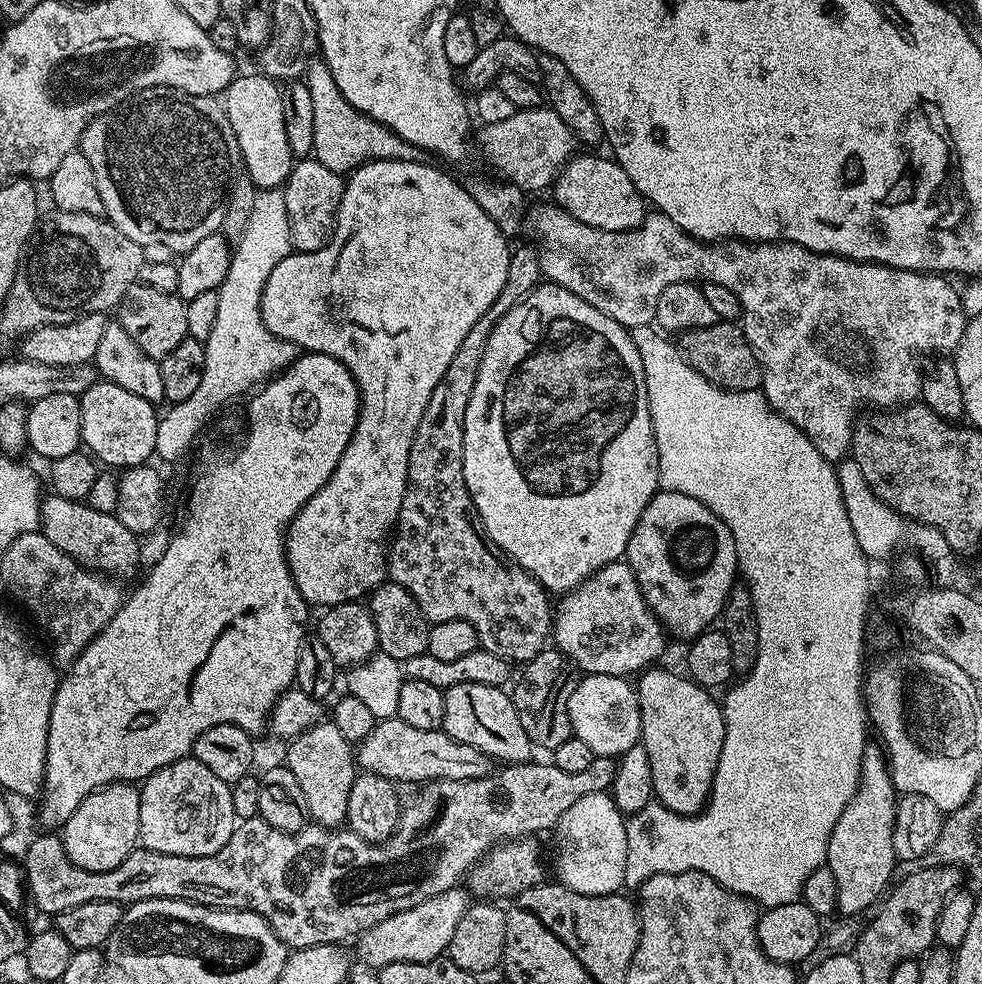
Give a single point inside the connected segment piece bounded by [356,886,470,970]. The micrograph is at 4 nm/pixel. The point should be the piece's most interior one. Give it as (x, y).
(421, 934)

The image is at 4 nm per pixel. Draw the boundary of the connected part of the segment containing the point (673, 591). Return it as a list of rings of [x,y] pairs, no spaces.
[[[657,491],[656,497],[648,503],[646,510],[642,510],[642,518],[638,518],[638,526],[634,526],[634,534],[630,534],[630,542],[628,543],[628,551],[626,553],[626,562],[634,570],[634,574],[638,578],[638,586],[642,590],[642,594],[646,598],[646,602],[650,606],[652,613],[660,619],[664,625],[665,633],[677,636],[683,642],[691,642],[702,633],[709,631],[719,621],[720,612],[724,609],[726,598],[730,594],[730,590],[738,580],[738,561],[736,559],[736,547],[734,546],[734,538],[730,534],[730,530],[719,520],[716,515],[711,512],[702,502],[698,502],[698,498],[690,498],[681,492]]]

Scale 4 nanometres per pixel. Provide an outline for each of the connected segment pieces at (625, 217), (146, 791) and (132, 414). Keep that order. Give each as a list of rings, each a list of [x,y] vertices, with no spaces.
[[[573,156],[556,177],[555,203],[578,218],[578,222],[586,222],[586,226],[594,226],[598,230],[628,232],[631,228],[639,228],[646,215],[645,193],[644,196],[640,193],[643,191],[615,159],[605,156]]]
[[[194,758],[162,766],[139,785],[139,790],[139,843],[155,852],[179,856],[214,854],[226,846],[238,823],[230,785]]]
[[[89,383],[88,388],[79,395],[83,447],[101,465],[109,464],[107,467],[112,470],[149,463],[153,459],[158,438],[160,416],[157,405],[146,402],[146,398],[138,398],[138,394],[130,394],[130,390],[122,390],[122,386],[117,384],[99,383]]]

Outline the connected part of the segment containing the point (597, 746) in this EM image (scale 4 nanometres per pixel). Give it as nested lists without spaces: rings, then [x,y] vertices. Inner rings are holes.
[[[610,674],[581,675],[574,686],[574,694],[570,694],[570,726],[572,734],[582,738],[586,746],[590,746],[593,757],[610,756],[619,758],[631,747],[640,744],[640,703],[636,697],[635,687],[625,677]]]

